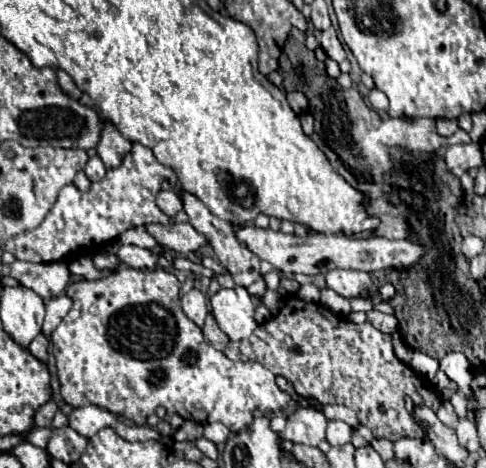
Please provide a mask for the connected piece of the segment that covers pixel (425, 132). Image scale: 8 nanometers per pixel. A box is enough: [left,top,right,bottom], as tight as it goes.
[375,119,467,151]

